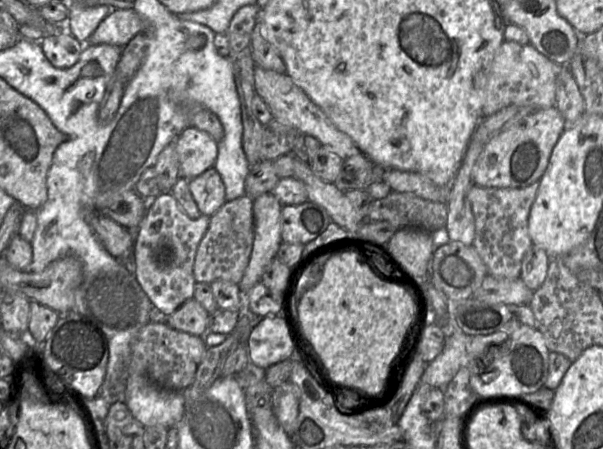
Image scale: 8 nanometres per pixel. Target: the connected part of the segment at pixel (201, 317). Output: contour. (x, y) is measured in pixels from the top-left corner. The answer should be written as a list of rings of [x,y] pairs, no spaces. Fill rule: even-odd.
[[[194,298],[166,317],[166,323],[178,330],[205,337],[208,332],[210,313]]]

